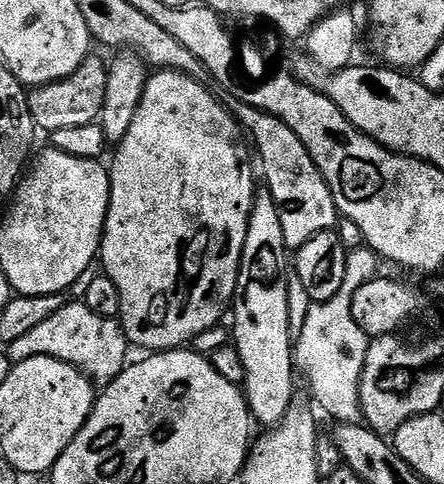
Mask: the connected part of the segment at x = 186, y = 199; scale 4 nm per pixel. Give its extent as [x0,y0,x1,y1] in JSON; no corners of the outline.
[98,70,258,354]

